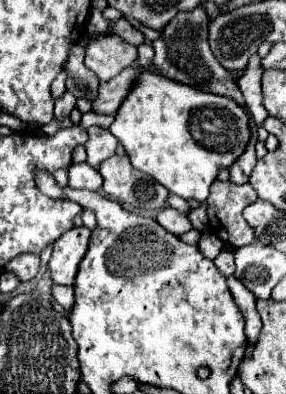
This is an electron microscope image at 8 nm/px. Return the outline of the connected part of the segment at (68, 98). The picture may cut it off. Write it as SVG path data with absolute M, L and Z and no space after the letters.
M65 92L57 102L55 102L55 118L59 120L59 116L69 116L71 114L71 110L75 108L75 98L69 94L69 92Z

